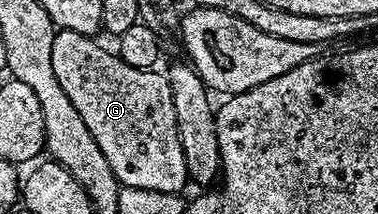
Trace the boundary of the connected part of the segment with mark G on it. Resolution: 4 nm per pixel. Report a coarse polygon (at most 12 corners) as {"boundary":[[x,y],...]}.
{"boundary":[[55,31],[52,70],[122,188],[188,184],[172,90]]}

